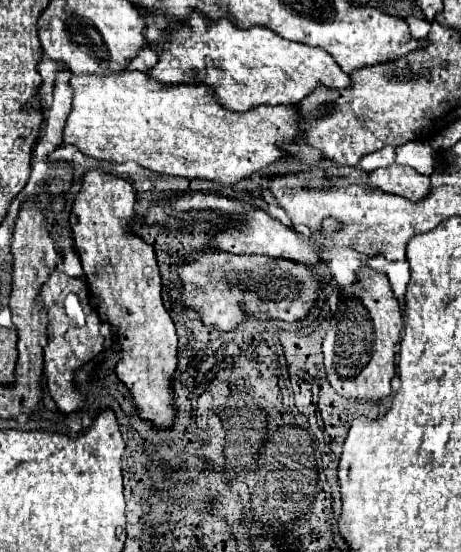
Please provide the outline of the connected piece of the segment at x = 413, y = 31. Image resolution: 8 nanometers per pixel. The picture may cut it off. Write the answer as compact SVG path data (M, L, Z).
M406 17L406 23L408 23L410 35L412 35L414 39L426 39L426 35L428 35L428 31L430 31L430 21L418 19L418 17Z

